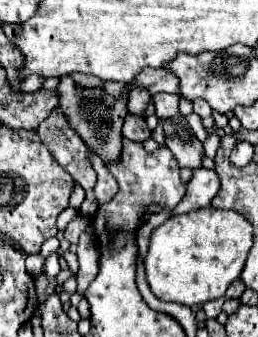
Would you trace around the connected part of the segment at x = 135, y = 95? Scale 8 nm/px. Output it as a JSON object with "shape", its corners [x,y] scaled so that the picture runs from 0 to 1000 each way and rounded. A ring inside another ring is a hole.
{"shape":[[[508,261],[508,273],[500,273],[500,326],[508,326],[508,338],[562,338],[562,320],[570,320],[570,309],[585,303],[585,279],[578,279],[578,267],[554,267],[554,261]]]}

